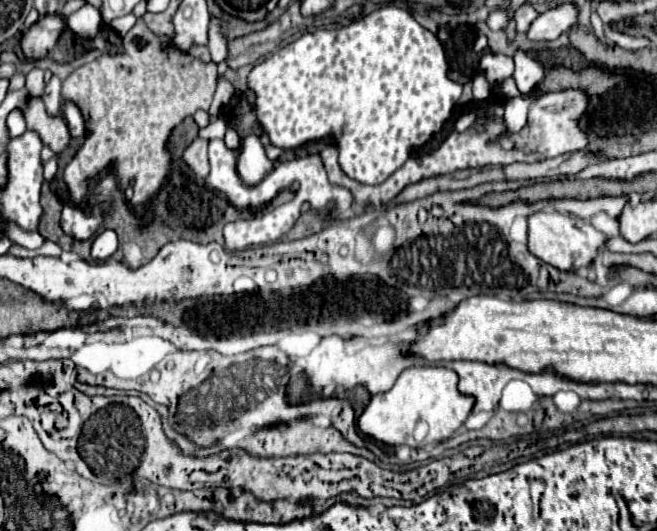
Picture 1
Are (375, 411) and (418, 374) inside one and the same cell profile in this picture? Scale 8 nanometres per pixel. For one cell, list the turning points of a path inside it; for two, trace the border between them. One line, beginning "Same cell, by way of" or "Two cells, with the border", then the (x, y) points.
Same cell, by way of (403, 392)

